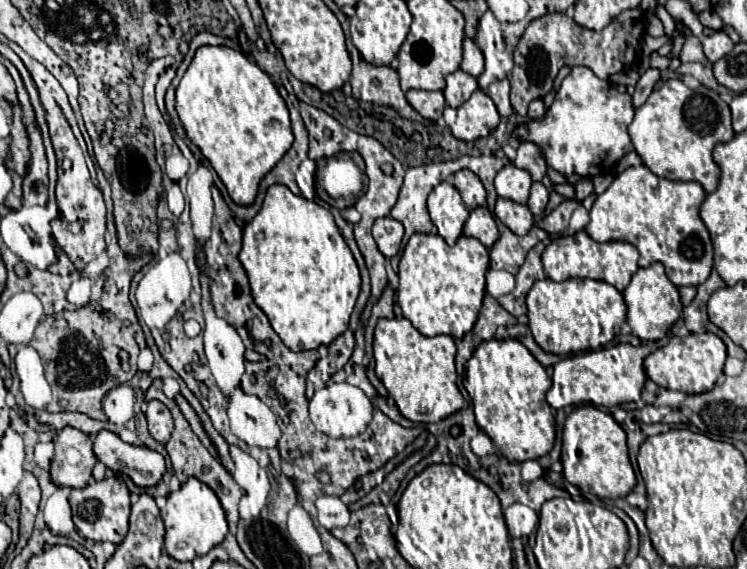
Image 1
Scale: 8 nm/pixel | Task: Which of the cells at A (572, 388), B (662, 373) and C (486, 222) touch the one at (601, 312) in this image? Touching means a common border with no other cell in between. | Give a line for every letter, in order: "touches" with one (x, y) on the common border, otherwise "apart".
A: touches (573, 353)
B: apart
C: apart

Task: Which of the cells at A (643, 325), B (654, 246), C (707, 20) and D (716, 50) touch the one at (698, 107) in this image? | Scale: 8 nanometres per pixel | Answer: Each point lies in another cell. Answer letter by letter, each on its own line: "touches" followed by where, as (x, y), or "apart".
A: apart
B: touches (675, 180)
C: apart
D: apart

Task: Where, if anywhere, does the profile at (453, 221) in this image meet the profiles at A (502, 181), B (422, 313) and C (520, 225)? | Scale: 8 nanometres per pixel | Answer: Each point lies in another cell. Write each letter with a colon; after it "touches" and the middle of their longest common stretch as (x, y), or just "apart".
A: apart
B: touches (446, 241)
C: apart

